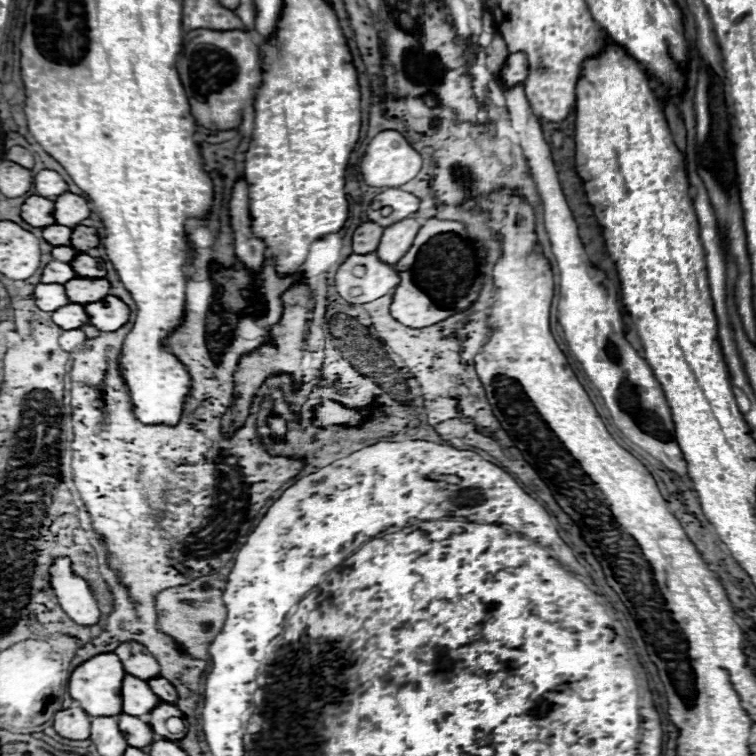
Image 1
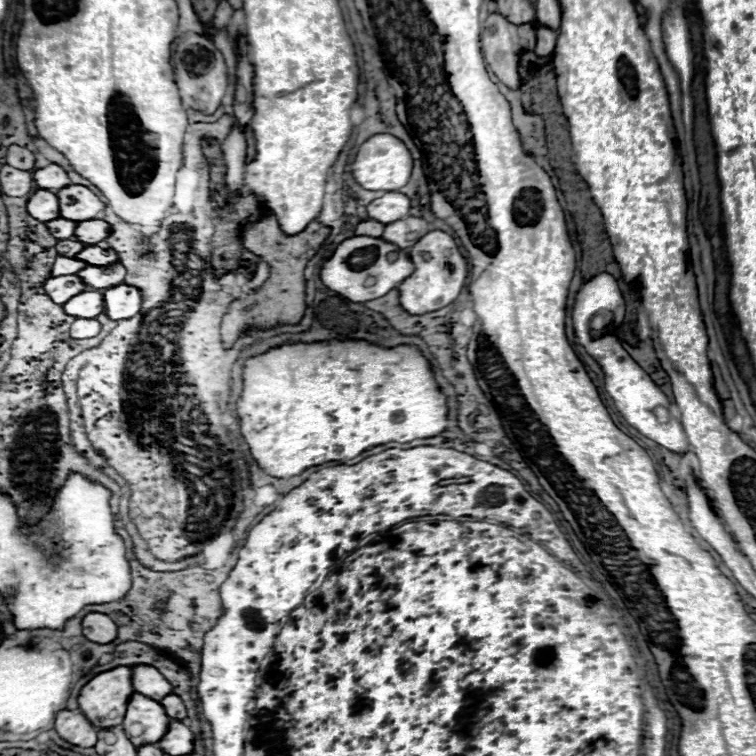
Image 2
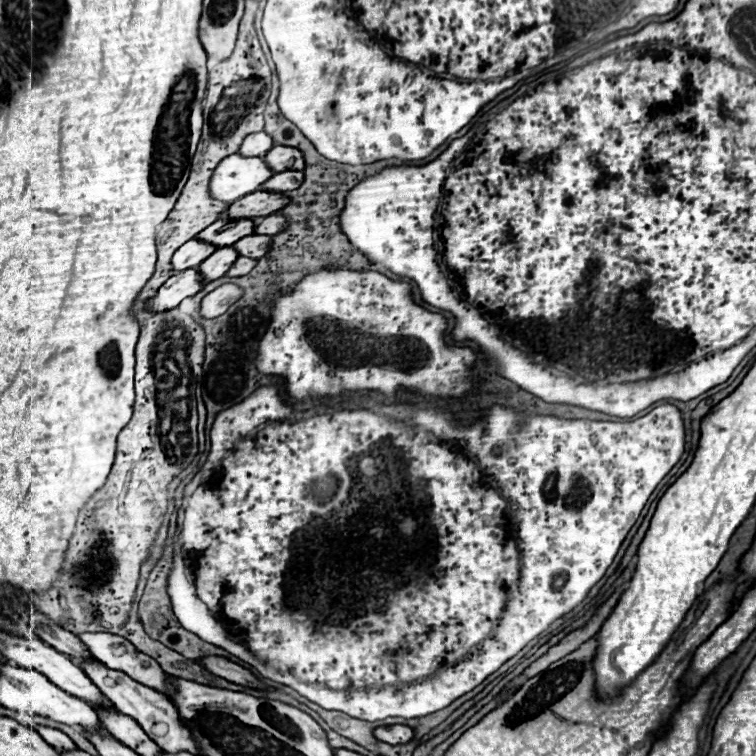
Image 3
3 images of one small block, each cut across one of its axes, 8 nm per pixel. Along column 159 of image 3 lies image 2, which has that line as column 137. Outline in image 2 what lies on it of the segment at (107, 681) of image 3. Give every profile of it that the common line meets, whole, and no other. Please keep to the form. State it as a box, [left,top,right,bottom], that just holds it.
[122,692,170,746]

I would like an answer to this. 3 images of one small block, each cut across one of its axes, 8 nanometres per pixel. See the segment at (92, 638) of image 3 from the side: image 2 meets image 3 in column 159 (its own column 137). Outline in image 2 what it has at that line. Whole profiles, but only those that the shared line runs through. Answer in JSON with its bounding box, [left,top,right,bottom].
[130,664,172,702]

